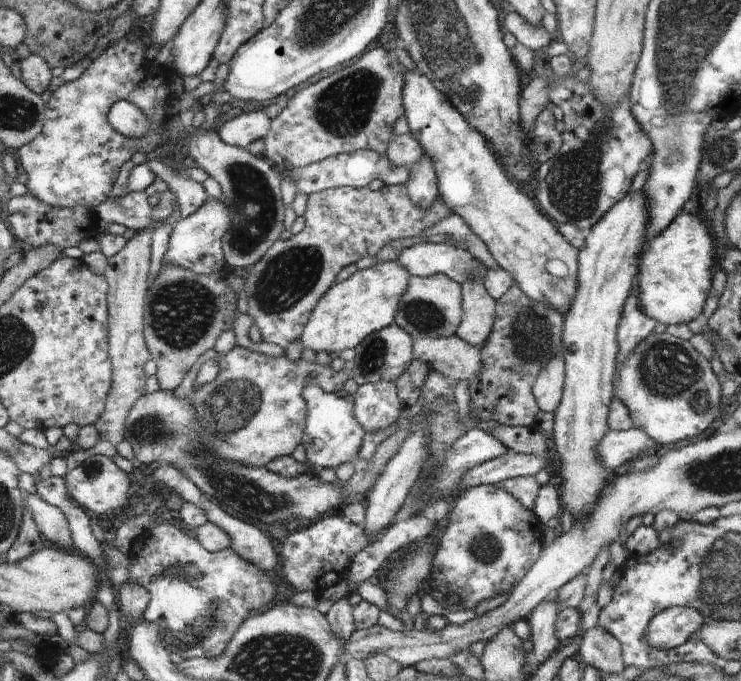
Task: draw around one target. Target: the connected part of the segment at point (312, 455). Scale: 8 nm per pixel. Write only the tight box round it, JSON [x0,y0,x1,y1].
[301,384,364,470]

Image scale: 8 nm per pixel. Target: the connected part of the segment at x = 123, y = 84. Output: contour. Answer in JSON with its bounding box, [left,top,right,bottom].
[14,32,171,210]

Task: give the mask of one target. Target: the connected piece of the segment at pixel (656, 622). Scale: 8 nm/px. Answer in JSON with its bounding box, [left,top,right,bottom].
[646,606,704,650]

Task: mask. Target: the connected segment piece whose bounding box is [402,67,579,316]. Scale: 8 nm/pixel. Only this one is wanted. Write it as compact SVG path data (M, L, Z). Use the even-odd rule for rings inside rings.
M418 69L402 70L402 102L404 116L411 130L411 136L422 146L430 162L434 164L437 175L439 197L446 208L454 215L460 216L470 230L484 242L496 260L518 284L526 296L558 310L562 316L568 314L568 308L574 302L578 292L578 248L570 245L566 238L556 230L556 224L541 212L499 164L497 156L490 150L484 136L466 122L448 100Z

